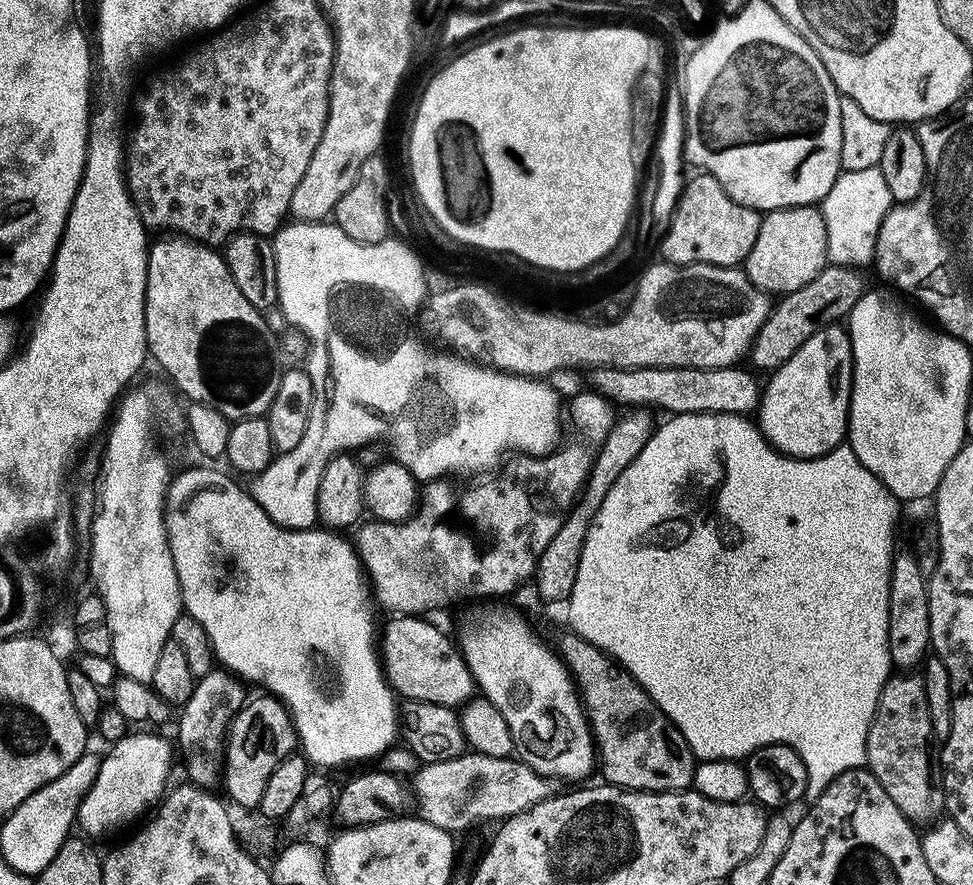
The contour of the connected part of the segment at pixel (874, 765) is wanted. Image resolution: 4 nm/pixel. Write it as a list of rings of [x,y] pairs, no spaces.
[[[912,670],[889,675],[866,734],[866,750],[868,771],[882,782],[882,790],[890,794],[894,806],[913,825],[928,826],[945,815],[944,769],[940,767],[940,748],[926,706],[923,675]]]

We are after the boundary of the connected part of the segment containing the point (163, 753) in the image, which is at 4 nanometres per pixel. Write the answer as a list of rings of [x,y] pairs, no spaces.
[[[138,732],[120,739],[103,757],[100,772],[79,806],[76,824],[81,833],[93,838],[136,819],[156,798],[163,797],[171,768],[172,748],[164,737]]]

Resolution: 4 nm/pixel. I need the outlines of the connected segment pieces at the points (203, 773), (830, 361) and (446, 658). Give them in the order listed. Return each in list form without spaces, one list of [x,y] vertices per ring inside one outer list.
[[[214,670],[197,679],[190,698],[179,709],[180,748],[186,762],[187,779],[197,787],[213,787],[222,774],[223,747],[228,723],[244,707],[245,685],[227,670]]]
[[[838,322],[828,324],[771,373],[772,378],[761,391],[756,424],[777,452],[796,459],[812,459],[833,452],[843,443],[852,396],[852,352],[847,329]]]
[[[397,615],[388,625],[383,625],[378,636],[378,655],[388,685],[397,697],[404,700],[434,702],[438,706],[459,709],[473,699],[477,691],[476,679],[470,674],[457,641],[452,640],[428,618]]]

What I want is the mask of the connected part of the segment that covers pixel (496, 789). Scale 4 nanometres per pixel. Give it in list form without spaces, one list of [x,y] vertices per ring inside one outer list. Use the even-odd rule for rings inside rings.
[[[473,752],[421,765],[413,774],[410,786],[415,803],[418,802],[417,817],[453,834],[459,834],[478,820],[516,816],[538,801],[547,800],[554,792],[551,779],[538,775],[518,758]]]

